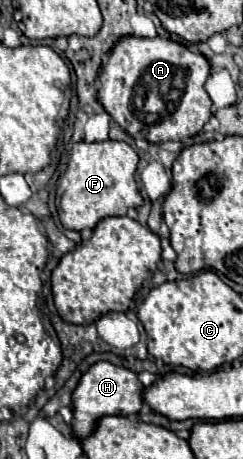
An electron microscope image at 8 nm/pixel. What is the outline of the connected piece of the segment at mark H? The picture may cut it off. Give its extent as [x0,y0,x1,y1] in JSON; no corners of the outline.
[71,362,143,438]

